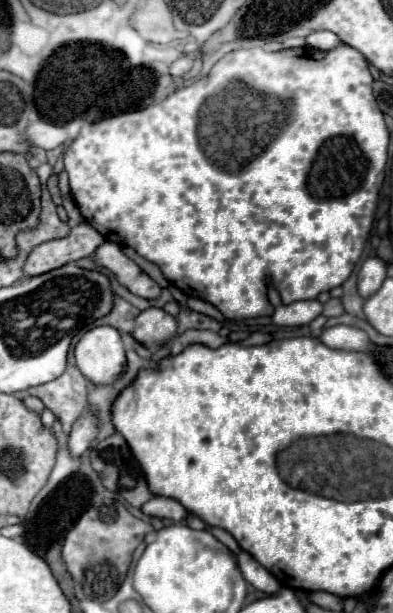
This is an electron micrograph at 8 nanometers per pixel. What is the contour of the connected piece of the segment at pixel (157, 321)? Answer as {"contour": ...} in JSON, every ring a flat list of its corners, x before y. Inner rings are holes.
{"contour":[[148,307,136,317,136,327,132,335,142,345,162,345,176,335,176,319,164,309]]}

